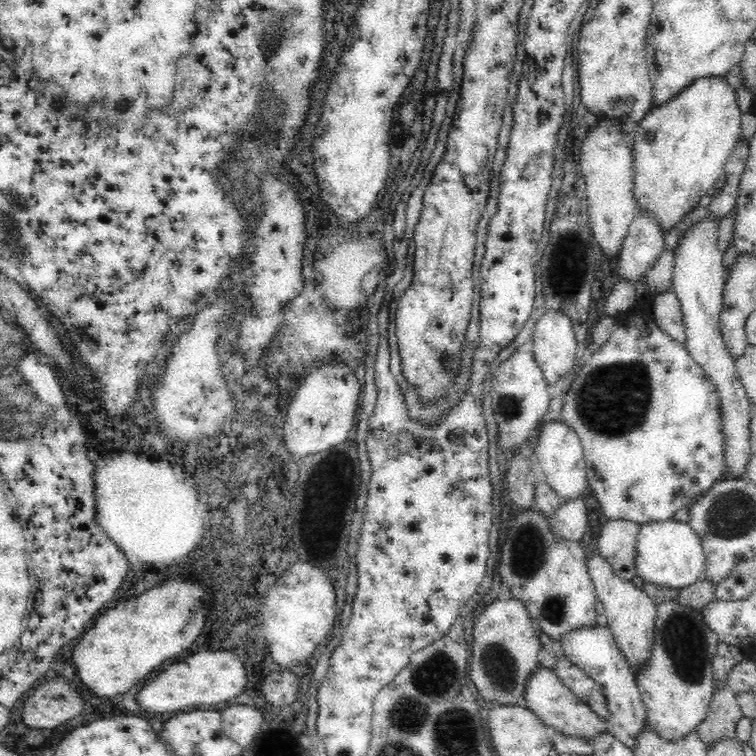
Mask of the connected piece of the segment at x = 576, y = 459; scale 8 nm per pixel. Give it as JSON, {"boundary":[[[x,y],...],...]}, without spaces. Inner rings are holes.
{"boundary":[[[561,420],[544,422],[538,436],[538,446],[534,449],[534,459],[539,461],[549,484],[557,498],[562,502],[578,500],[588,488],[587,466],[579,436]]]}

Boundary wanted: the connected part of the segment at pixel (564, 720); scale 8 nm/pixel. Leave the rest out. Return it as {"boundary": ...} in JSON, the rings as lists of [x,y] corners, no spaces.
{"boundary":[[[542,665],[538,666],[528,678],[525,699],[528,710],[532,711],[546,726],[555,728],[564,736],[593,743],[596,736],[608,731],[606,719],[602,719],[590,706],[580,700],[580,697],[572,694],[569,688],[555,678],[555,674],[550,669]]]}

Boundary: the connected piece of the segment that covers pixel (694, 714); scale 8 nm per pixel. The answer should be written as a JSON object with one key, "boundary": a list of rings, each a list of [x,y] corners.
{"boundary":[[[675,600],[663,601],[657,605],[654,636],[652,658],[642,668],[642,672],[638,672],[638,676],[635,677],[647,710],[647,726],[662,740],[682,742],[686,736],[697,732],[696,728],[708,716],[715,692],[711,660],[716,654],[719,642],[712,630],[703,622],[700,610],[692,610],[686,604]]]}

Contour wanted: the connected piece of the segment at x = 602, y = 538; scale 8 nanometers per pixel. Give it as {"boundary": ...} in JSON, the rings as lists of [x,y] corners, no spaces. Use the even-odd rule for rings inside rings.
{"boundary":[[[606,520],[596,538],[596,550],[593,552],[609,564],[620,580],[631,580],[637,576],[634,543],[638,527],[639,524],[631,520]]]}

